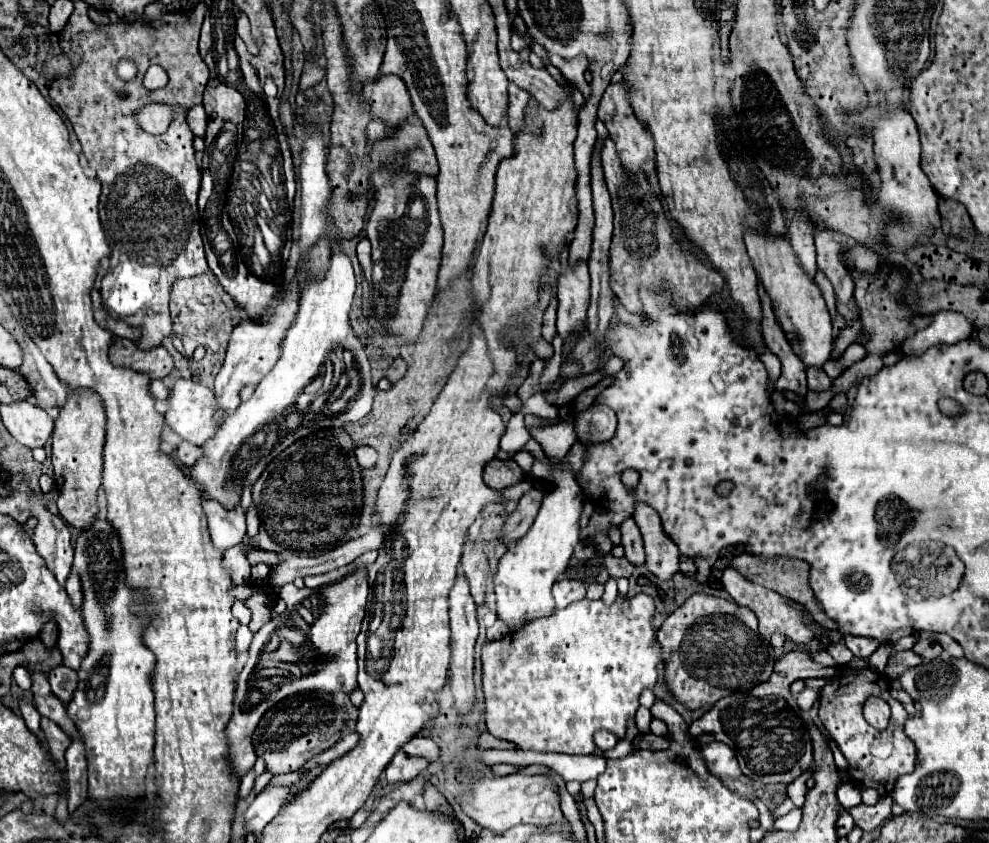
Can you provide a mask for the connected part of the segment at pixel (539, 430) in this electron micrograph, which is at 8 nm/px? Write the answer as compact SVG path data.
M561 421L557 425L549 425L549 427L533 427L531 435L535 441L541 443L545 455L549 455L553 461L565 457L569 447L577 441L571 421Z

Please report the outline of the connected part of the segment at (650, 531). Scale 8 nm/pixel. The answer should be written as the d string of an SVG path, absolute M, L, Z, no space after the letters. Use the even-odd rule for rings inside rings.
M635 503L633 519L643 535L647 569L659 579L669 579L679 571L679 549L663 531L659 513L647 503Z

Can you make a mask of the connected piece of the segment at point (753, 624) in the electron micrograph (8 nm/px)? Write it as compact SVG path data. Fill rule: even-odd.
M707 593L687 597L659 627L657 639L665 657L665 681L689 709L717 703L737 691L751 691L771 677L777 661L771 643L759 635L757 617L751 609Z

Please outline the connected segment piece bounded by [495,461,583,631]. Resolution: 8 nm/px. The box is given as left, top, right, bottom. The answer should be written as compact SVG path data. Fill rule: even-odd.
M535 461L531 473L539 479L551 481L555 487L545 493L539 515L527 535L523 535L507 553L499 559L495 573L495 595L497 595L497 615L509 625L509 631L521 629L525 623L547 617L553 613L551 587L559 575L569 567L575 545L579 537L579 515L583 509L583 491L567 467L551 469L547 463Z

